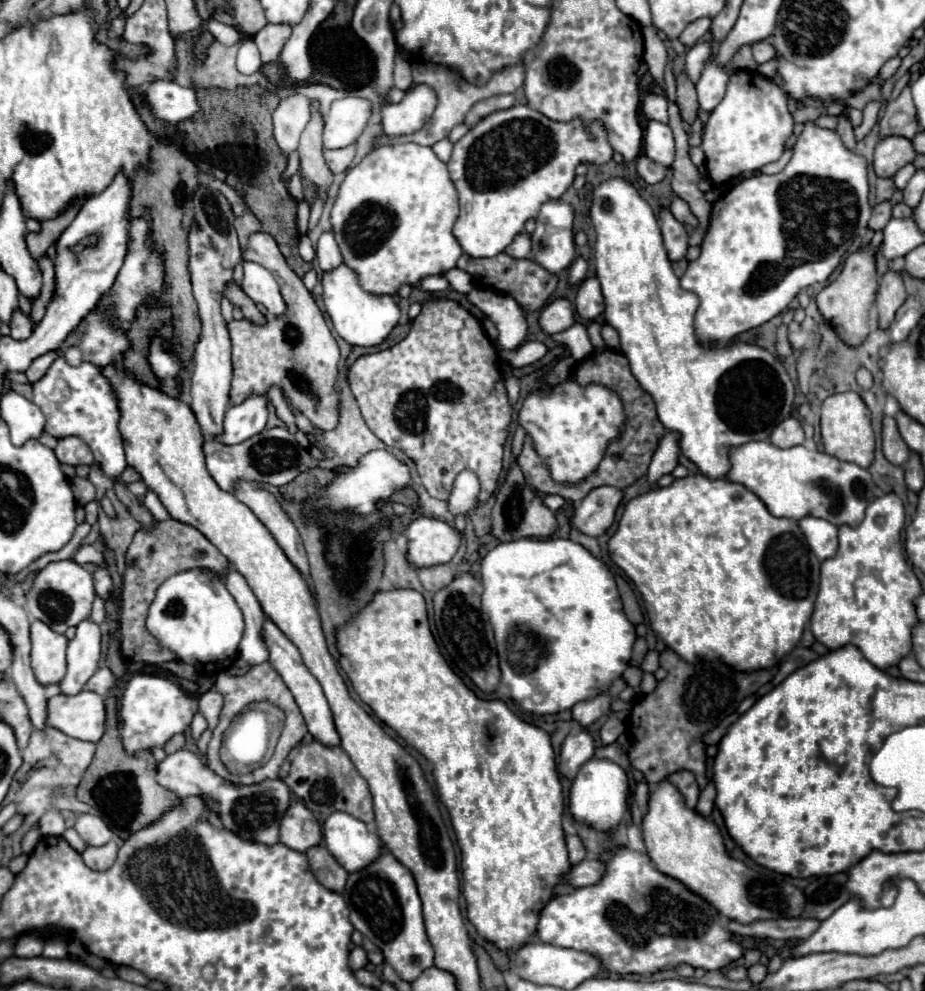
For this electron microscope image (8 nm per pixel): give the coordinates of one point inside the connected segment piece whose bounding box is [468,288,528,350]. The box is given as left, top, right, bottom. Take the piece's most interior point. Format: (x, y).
(501, 309)

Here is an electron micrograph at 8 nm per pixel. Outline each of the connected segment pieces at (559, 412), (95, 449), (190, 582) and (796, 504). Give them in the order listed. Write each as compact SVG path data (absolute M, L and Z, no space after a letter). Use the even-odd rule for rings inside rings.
M576 380L530 392L518 410L518 426L530 436L532 448L550 470L550 478L568 486L584 482L598 470L606 448L620 438L626 420L624 404L614 390L602 384L580 386Z
M56 358L50 370L34 388L34 404L38 404L46 416L46 432L54 438L64 436L78 436L82 438L92 454L96 464L102 468L104 474L116 478L128 464L124 458L122 436L118 432L118 406L112 394L108 380L102 376L100 368L82 362L80 366L66 364L64 358Z
M198 570L180 572L160 584L146 624L164 646L176 652L176 660L196 668L214 668L216 672L228 670L234 664L238 642L244 632L242 612L222 580L210 572Z
M750 442L730 452L732 468L728 480L744 484L752 490L774 516L802 520L806 516L822 518L834 526L858 526L864 520L866 506L872 504L882 492L874 484L868 470L856 464L842 462L826 452L806 450L794 446L788 450L774 448L770 442Z

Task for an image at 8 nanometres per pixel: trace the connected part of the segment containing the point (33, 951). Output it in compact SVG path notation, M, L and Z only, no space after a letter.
M21 936L15 944L14 954L20 958L40 956L42 954L42 942L44 946L44 940L41 937L37 940L35 938Z

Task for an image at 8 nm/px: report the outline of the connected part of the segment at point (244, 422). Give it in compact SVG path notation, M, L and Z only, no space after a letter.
M250 396L238 406L232 406L224 416L224 430L216 436L220 444L240 444L266 428L268 398Z

